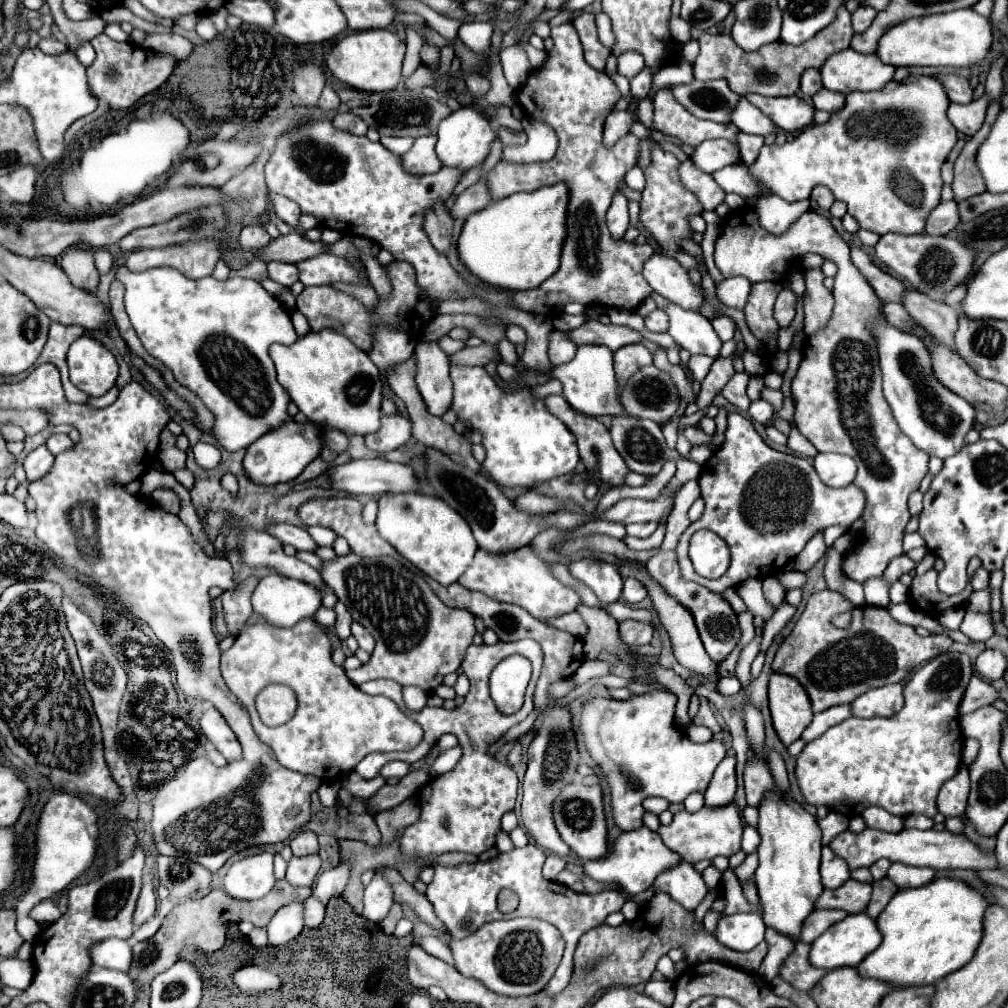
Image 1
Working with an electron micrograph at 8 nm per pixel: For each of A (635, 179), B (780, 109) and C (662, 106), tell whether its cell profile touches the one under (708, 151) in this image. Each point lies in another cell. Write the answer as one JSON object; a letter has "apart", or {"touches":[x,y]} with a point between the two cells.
{"A":"apart","B":"apart","C":{"touches":[715,138]}}

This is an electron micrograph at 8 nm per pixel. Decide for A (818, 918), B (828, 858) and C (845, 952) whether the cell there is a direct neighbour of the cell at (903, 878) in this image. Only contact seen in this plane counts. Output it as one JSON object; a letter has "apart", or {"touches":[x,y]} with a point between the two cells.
{"A":"apart","B":"apart","C":"apart"}

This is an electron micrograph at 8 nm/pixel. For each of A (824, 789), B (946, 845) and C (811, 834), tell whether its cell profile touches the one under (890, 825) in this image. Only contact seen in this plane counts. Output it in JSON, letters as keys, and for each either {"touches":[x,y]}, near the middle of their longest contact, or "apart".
{"A":{"touches":[884,809]},"B":{"touches":[884,831]},"C":"apart"}

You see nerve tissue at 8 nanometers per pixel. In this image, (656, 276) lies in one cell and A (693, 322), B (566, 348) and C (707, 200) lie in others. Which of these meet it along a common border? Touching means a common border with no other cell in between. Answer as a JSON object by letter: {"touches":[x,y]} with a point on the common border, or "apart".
{"A":{"touches":[683,307]},"B":"apart","C":"apart"}

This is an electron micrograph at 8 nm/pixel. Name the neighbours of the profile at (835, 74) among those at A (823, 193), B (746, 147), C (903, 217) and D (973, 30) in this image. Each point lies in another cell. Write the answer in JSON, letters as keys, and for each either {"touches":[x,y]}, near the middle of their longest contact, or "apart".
{"A":"apart","B":"apart","C":{"touches":[870,90]},"D":{"touches":[882,60]}}

